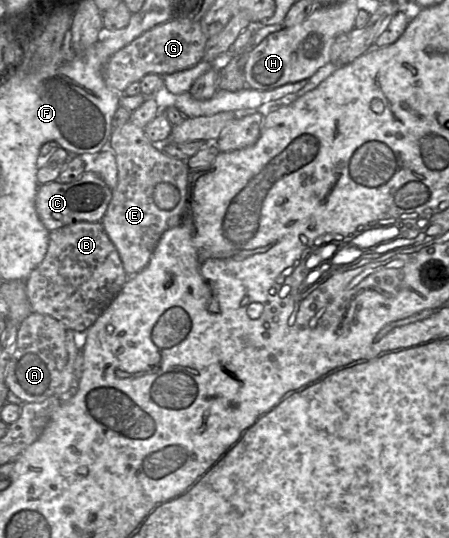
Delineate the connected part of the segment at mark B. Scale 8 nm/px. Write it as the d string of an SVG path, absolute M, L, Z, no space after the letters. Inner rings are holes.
M79 221L50 231L46 255L25 283L32 313L50 315L61 322L66 330L85 333L112 302L129 277L101 221Z

